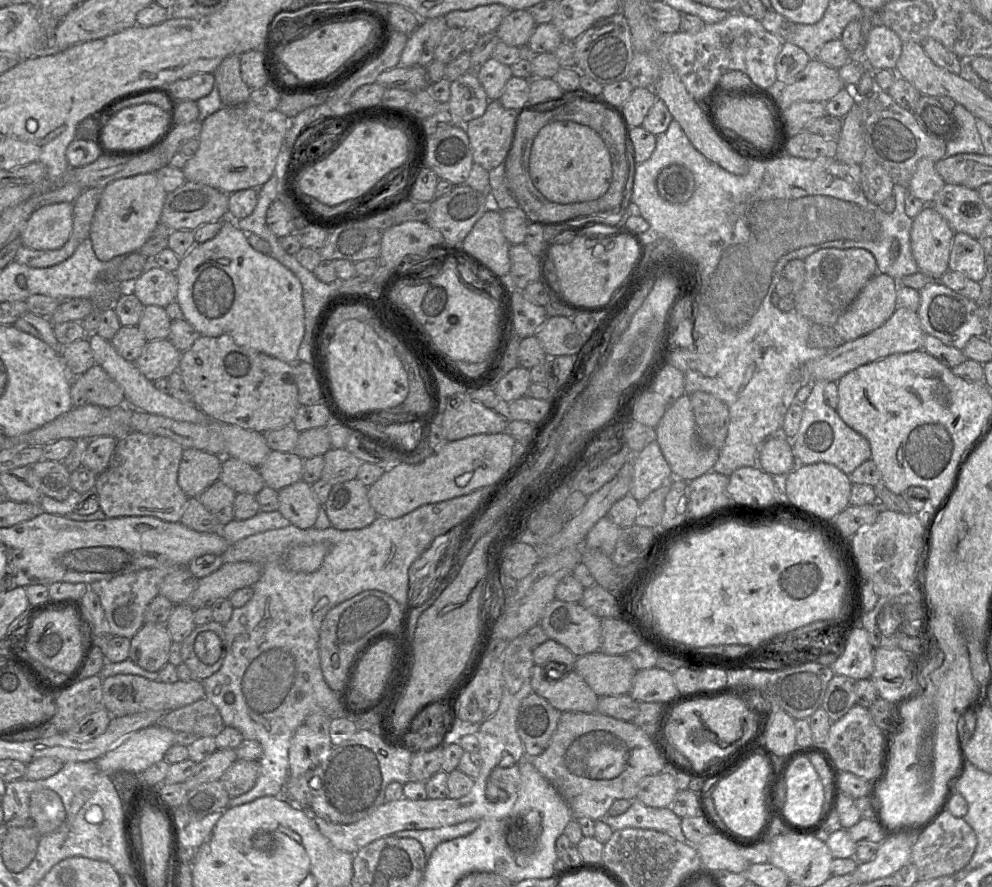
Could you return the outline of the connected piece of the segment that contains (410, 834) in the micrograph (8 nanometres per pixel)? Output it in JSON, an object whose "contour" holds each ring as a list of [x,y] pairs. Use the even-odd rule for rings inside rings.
{"contour":[[[468,820],[458,824],[435,829],[402,830],[388,836],[398,838],[414,838],[419,841],[423,847],[427,864],[427,859],[430,857],[438,844],[447,840],[466,836],[472,833],[478,825],[479,820]]]}

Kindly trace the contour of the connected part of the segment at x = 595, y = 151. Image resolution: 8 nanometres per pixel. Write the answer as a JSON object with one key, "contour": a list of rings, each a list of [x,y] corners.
{"contour":[[[559,120],[540,129],[533,140],[529,174],[536,189],[549,201],[568,204],[601,197],[612,180],[609,151],[601,136],[586,125]]]}

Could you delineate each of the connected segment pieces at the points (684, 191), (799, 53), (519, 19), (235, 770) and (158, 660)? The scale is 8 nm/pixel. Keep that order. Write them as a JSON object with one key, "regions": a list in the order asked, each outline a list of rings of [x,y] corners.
{"regions":[[[[671,164],[659,172],[656,186],[660,196],[665,200],[671,203],[684,203],[692,196],[695,181],[688,168]]],[[[782,42],[780,52],[776,58],[776,78],[785,85],[794,82],[796,76],[805,69],[810,56],[800,47]]],[[[512,10],[501,21],[496,34],[500,41],[515,47],[525,47],[537,27],[528,10]]],[[[237,760],[219,779],[231,798],[250,791],[260,775],[258,761]]],[[[144,623],[137,633],[130,639],[129,659],[136,665],[149,672],[158,672],[169,662],[172,638],[165,623]]]]}

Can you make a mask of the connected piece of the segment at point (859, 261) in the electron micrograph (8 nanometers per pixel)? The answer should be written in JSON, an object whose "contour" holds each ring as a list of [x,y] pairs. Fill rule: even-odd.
{"contour":[[[823,248],[806,259],[802,289],[794,295],[795,311],[812,323],[833,327],[864,286],[878,273],[873,254],[863,248]]]}

